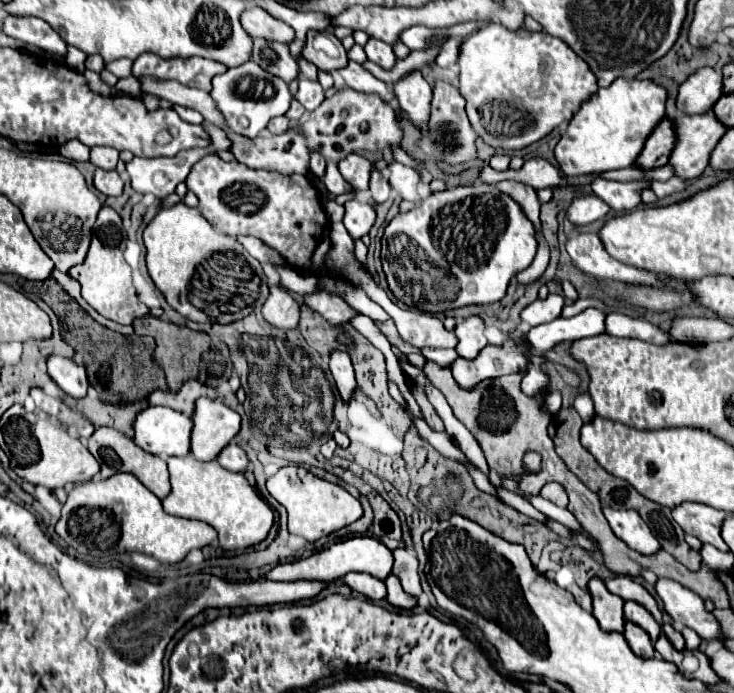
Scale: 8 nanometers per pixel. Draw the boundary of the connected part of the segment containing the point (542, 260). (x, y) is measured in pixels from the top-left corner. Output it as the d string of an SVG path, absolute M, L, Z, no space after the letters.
M539 231L539 251L537 251L531 267L519 271L517 281L519 281L519 283L535 283L535 281L543 275L547 263L549 263L549 251L547 251L545 241L543 241L543 235L541 235L541 231Z

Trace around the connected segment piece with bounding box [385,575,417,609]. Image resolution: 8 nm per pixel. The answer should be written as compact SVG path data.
M389 575L385 579L385 585L387 585L387 601L393 605L393 607L399 607L399 609L413 609L417 605L417 599L407 595L403 591L403 587L399 587L399 579L395 579L395 575Z

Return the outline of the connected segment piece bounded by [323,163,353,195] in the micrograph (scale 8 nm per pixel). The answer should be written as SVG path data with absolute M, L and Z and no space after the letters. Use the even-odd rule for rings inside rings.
M327 163L327 173L323 177L325 185L327 185L327 191L339 195L339 193L353 193L353 187L341 177L339 169L337 169L337 163Z

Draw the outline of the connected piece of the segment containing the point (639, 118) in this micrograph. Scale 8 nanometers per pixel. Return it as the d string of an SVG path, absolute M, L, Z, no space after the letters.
M615 79L611 87L599 89L595 95L591 95L587 101L581 103L579 111L573 115L573 119L567 125L565 135L555 147L555 157L559 167L565 175L591 175L591 173L603 173L611 169L625 169L635 165L639 153L643 151L643 145L651 131L657 127L657 123L665 117L665 103L667 103L667 89L653 83L651 79Z

